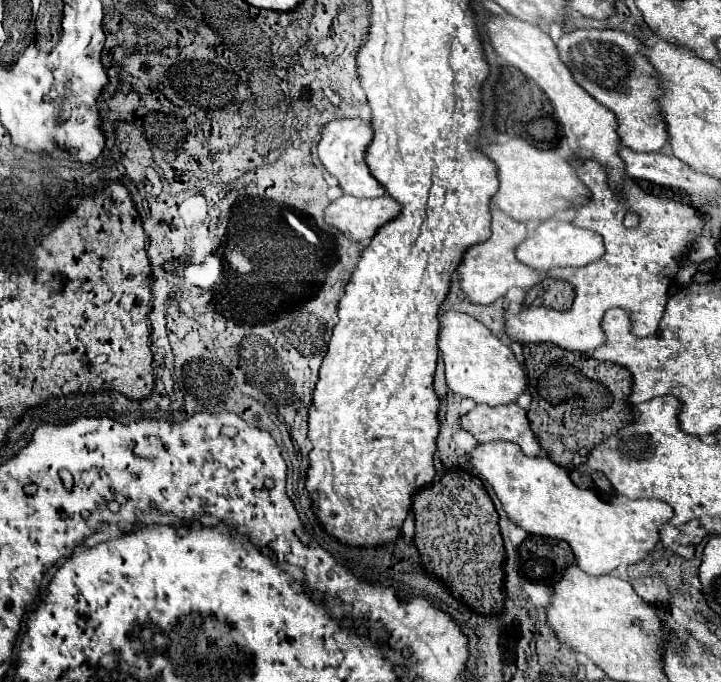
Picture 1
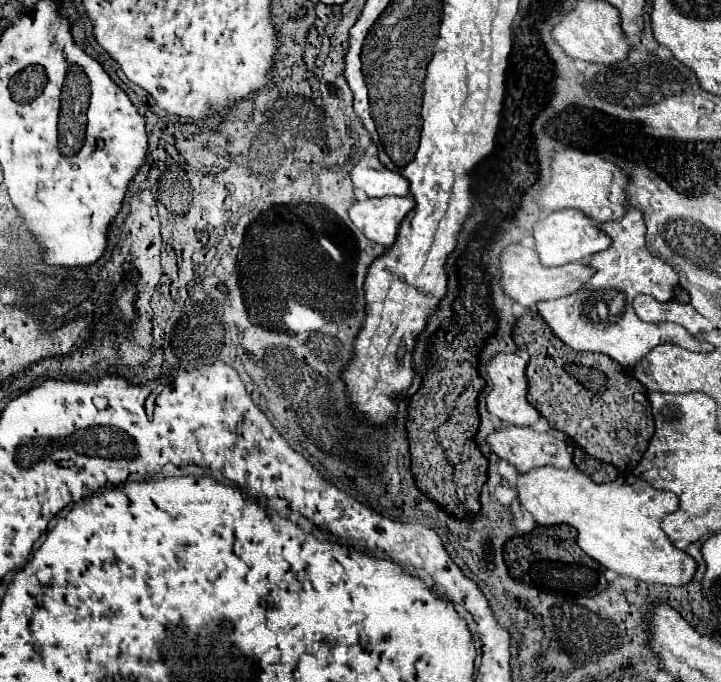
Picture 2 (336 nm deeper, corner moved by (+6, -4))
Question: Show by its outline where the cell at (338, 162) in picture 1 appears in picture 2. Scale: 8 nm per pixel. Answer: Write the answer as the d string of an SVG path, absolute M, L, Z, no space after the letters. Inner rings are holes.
M367 153L351 169L349 177L351 177L353 185L357 189L365 191L369 197L407 195L407 191L409 191L409 183L401 175L385 169L377 157L367 155Z

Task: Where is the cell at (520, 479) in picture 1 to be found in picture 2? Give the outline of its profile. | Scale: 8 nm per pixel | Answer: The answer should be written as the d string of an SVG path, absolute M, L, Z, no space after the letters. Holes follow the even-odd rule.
M537 467L519 473L519 503L533 515L541 527L567 523L577 529L577 545L605 569L659 585L687 585L695 573L695 561L681 549L675 549L661 529L665 513L677 509L675 493L657 491L647 481L633 475L621 475L613 483L595 483L575 467Z

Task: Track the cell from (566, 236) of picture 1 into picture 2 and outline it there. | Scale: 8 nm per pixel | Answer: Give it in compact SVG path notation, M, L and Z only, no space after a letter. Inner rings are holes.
M561 209L537 221L533 227L533 237L535 251L539 255L541 265L545 267L559 267L571 261L585 261L593 253L605 251L611 245L609 237L599 229L599 225L595 221L589 221L585 213L577 213L577 209Z

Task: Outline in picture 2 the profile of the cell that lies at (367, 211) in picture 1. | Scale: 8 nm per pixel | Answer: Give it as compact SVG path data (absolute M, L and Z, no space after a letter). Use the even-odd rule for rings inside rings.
M381 197L355 201L349 207L353 225L373 243L391 247L403 217L415 207L411 197Z

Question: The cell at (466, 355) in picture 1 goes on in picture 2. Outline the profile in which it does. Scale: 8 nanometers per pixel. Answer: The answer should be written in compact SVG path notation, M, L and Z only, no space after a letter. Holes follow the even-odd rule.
M497 353L487 365L485 365L485 371L487 371L487 377L491 379L493 387L487 395L487 411L491 415L497 415L505 425L533 425L541 415L539 411L529 405L527 401L527 379L525 379L525 367L527 367L527 361L519 355L519 353Z

